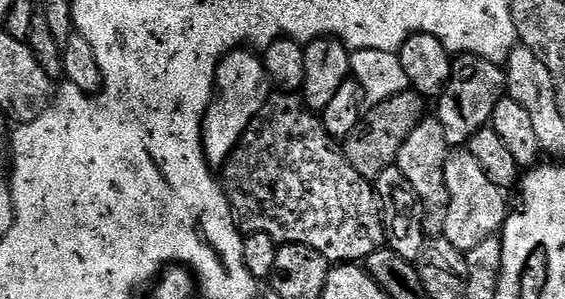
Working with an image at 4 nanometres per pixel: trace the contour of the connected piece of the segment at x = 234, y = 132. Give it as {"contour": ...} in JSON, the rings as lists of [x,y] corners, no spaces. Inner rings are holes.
{"contour":[[[252,50],[229,52],[220,60],[216,68],[216,86],[212,93],[212,103],[204,115],[204,156],[209,165],[222,166],[228,155],[235,150],[246,126],[262,110],[270,81],[264,72],[264,62]]]}

